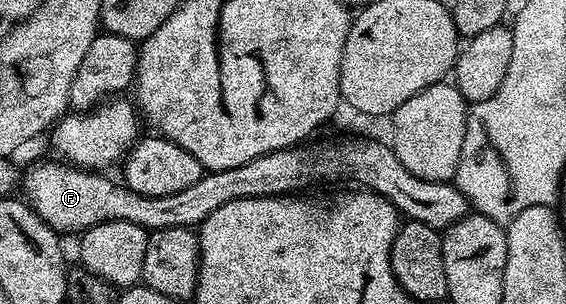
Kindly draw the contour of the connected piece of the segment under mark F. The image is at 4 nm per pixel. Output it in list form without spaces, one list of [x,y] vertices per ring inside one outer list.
[[[350,139],[346,143],[340,144],[324,143],[320,148],[314,148],[313,151],[308,148],[308,145],[297,145],[282,151],[271,151],[262,157],[254,157],[254,161],[250,161],[246,165],[238,165],[234,169],[226,169],[225,171],[206,173],[201,179],[194,181],[194,185],[186,185],[186,189],[182,189],[178,193],[170,193],[166,197],[139,195],[119,182],[116,182],[117,184],[111,183],[107,179],[109,177],[107,174],[85,171],[63,161],[53,162],[36,163],[28,172],[26,170],[23,172],[22,191],[24,187],[24,192],[22,195],[28,206],[32,208],[32,212],[42,221],[46,221],[46,225],[53,227],[57,233],[65,233],[64,231],[83,233],[89,227],[106,221],[130,221],[149,233],[158,229],[174,229],[175,227],[196,229],[206,221],[206,217],[210,217],[210,213],[214,213],[214,209],[226,205],[226,201],[257,199],[263,195],[296,193],[299,192],[299,187],[308,187],[315,179],[353,179],[356,182],[353,184],[386,197],[386,201],[390,201],[405,220],[430,225],[438,232],[453,227],[455,223],[462,221],[470,214],[468,199],[458,190],[455,182],[439,183],[438,181],[426,181],[422,177],[414,177],[414,173],[410,173],[410,169],[406,169],[406,165],[402,165],[402,161],[398,161],[398,157],[391,146],[387,142],[379,143],[376,139]]]

